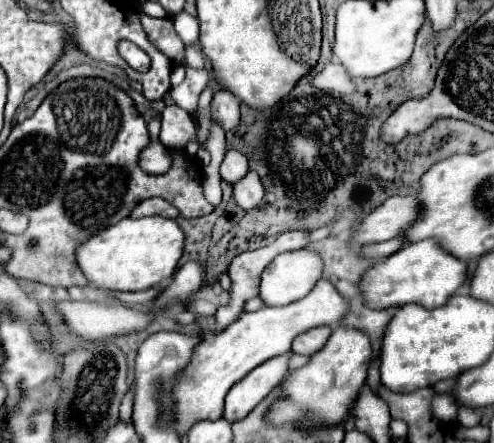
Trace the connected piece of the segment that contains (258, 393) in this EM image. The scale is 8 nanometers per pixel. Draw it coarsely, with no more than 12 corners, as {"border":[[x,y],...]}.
{"border":[[293,351],[269,359],[235,383],[225,419],[243,419],[287,377]]}

